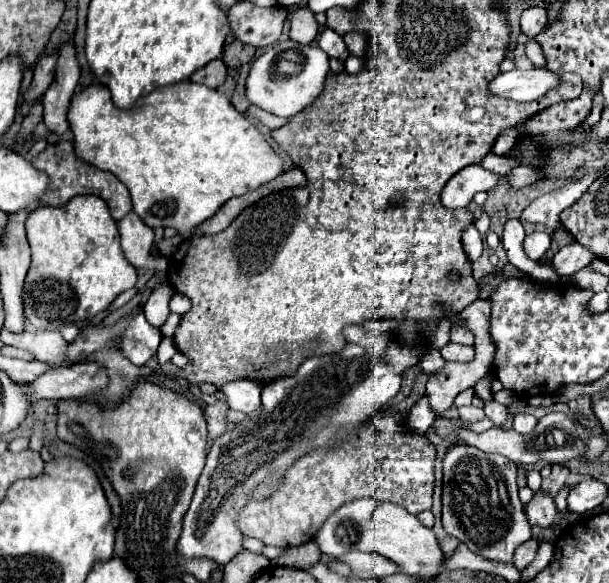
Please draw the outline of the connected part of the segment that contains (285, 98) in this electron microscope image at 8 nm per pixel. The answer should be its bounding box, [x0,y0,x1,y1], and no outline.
[247,40,329,118]

